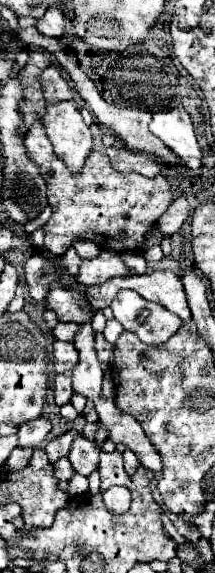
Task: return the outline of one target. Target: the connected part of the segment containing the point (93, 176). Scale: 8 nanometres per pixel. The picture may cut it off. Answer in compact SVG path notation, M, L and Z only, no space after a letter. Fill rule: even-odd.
M41 122L33 124L29 136L25 136L25 150L27 156L39 166L41 176L47 182L47 198L49 206L53 208L53 214L43 226L43 232L45 250L49 250L55 256L67 252L79 238L91 240L99 248L119 254L137 250L173 200L171 184L163 174L157 174L155 178L145 178L137 172L117 172L111 166L107 154L103 152L91 152L81 172L73 174L65 166L65 162L61 162L55 156Z

